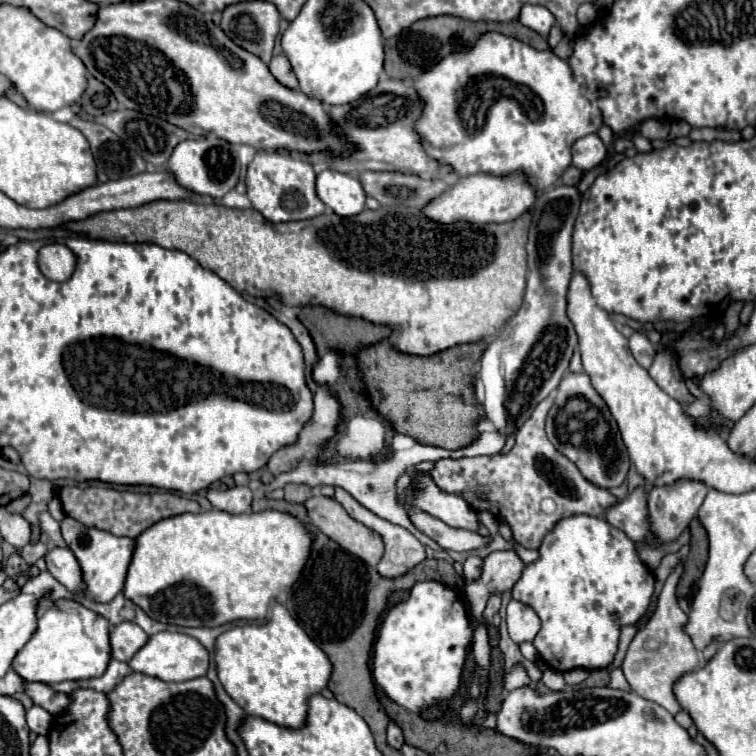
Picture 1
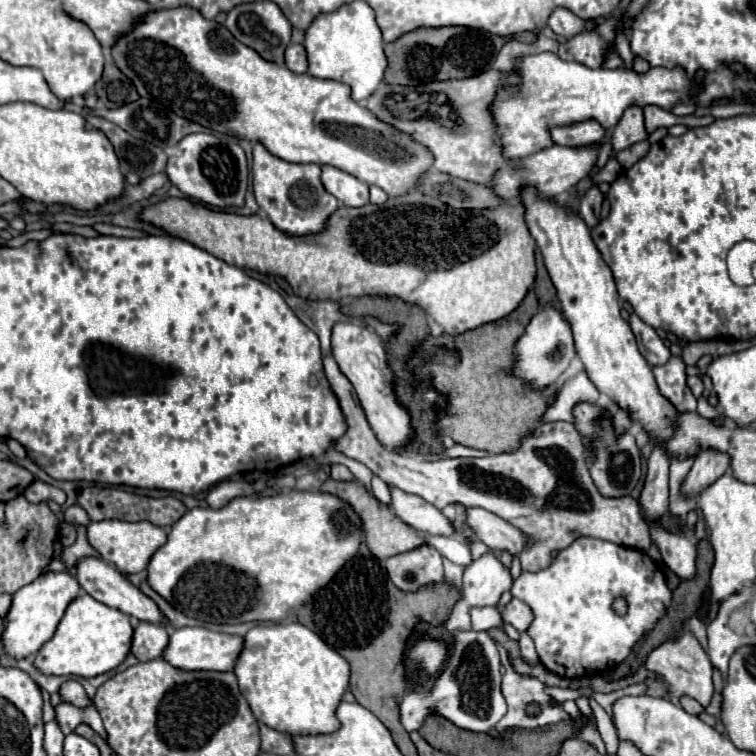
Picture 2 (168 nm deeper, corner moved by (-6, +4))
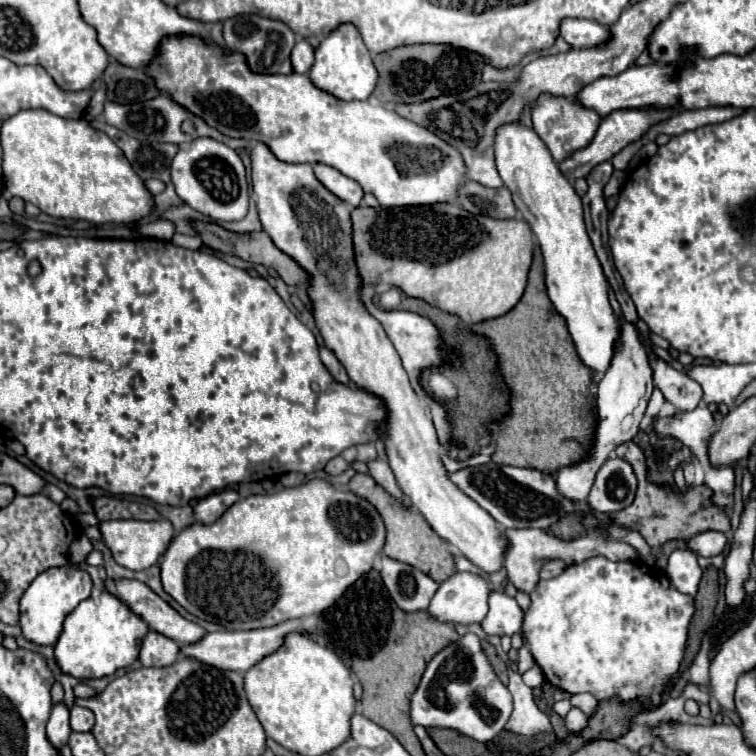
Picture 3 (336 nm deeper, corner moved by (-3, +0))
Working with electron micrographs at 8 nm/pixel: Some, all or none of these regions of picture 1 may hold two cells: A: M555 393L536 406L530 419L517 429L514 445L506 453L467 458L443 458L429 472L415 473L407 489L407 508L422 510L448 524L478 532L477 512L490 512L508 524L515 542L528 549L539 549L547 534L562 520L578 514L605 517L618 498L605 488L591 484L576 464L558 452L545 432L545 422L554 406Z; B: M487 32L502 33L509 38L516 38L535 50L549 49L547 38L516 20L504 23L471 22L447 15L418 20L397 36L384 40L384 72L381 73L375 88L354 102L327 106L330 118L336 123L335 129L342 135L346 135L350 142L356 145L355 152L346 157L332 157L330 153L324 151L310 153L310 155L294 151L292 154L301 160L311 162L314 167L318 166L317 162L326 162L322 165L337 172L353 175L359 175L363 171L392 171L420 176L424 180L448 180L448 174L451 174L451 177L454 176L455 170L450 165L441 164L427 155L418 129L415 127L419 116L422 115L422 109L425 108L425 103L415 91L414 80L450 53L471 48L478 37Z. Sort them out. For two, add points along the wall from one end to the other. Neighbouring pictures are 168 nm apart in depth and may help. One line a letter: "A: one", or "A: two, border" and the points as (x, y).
A: two, border (427, 472), (427, 475), (443, 491), (459, 495), (476, 512)
B: two, border (384, 71), (392, 78), (413, 81)

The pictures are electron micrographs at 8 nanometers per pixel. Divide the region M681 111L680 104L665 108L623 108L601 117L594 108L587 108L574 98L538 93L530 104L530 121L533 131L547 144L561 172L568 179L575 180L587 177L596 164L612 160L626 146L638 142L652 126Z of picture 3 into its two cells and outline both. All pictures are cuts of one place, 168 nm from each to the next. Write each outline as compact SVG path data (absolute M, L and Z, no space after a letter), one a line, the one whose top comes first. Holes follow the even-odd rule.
M538 93L530 104L530 121L533 131L547 144L555 162L561 164L592 142L597 133L601 115L594 108L587 108L580 101L566 96L553 96L552 93Z
M677 104L672 107L665 108L623 108L617 109L614 112L610 112L606 117L602 117L601 123L595 137L587 147L574 152L574 154L567 158L559 165L561 172L568 176L568 179L575 180L581 177L587 177L592 168L600 162L610 161L618 152L623 151L626 146L630 146L634 142L638 142L639 139L645 135L655 124L664 122L682 111L682 105Z

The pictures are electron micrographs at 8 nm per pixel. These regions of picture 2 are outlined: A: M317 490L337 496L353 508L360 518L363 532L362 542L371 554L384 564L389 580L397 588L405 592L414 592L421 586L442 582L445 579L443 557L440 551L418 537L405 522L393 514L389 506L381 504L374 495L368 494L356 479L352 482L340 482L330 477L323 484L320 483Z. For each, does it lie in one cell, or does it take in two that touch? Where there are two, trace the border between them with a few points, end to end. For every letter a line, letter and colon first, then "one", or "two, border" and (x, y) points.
A: two, border (425, 542), (408, 551), (395, 553), (382, 562)

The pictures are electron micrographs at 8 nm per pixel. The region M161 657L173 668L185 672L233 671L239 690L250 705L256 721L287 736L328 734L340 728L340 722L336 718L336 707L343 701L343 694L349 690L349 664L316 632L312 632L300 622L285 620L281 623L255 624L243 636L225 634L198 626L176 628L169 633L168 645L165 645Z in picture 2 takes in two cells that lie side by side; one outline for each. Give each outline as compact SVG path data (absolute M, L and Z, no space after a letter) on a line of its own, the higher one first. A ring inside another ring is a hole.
M288 620L281 623L255 624L243 635L241 652L233 672L243 698L250 705L259 723L264 723L287 736L328 734L340 728L340 722L336 718L336 707L343 701L343 694L349 690L349 664L304 624Z
M190 627L173 629L169 633L168 645L165 645L163 660L173 668L185 672L208 670L216 672L230 672L234 669L237 657L240 655L243 636L235 636L207 629L206 627Z

